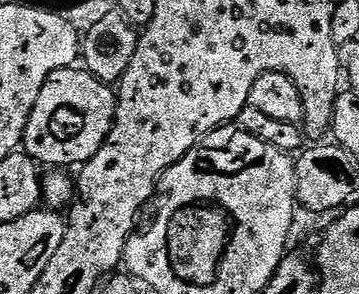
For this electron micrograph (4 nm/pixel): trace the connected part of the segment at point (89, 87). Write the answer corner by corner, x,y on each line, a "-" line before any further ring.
72,66
53,70
53,74
49,74
45,86
41,86
41,94
37,94
37,102
29,114
29,122
23,131
22,147
28,156
32,156
43,166
46,164
51,164
47,166
67,166
63,164
82,166
88,160
93,159
97,150
101,150
108,134
111,133
111,128
115,125
116,105
116,89
110,84
101,83
86,68

